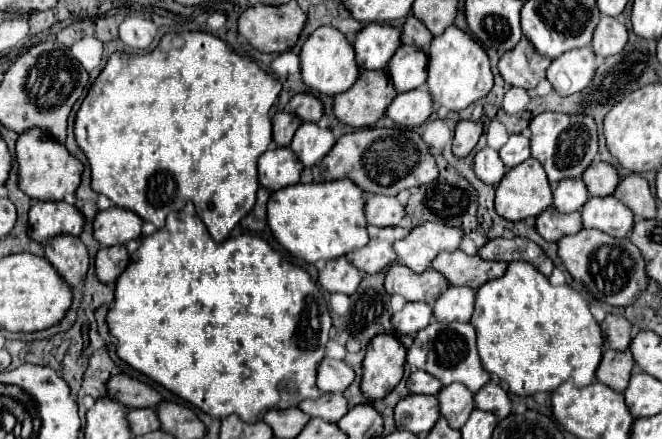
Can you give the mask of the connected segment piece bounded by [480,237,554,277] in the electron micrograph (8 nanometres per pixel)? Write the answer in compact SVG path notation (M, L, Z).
M514 237L514 241L508 239L492 239L488 245L480 249L482 259L490 261L528 261L532 263L538 271L542 271L546 277L550 277L554 263L552 259L544 253L540 245L526 237Z

